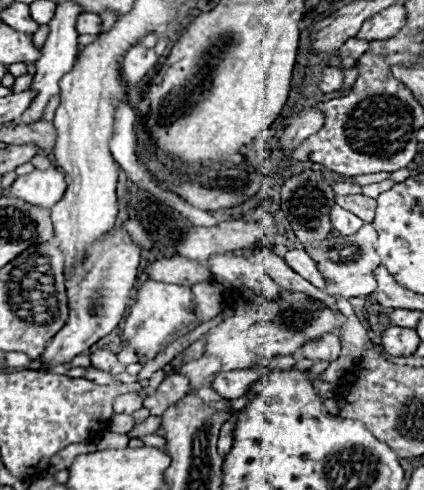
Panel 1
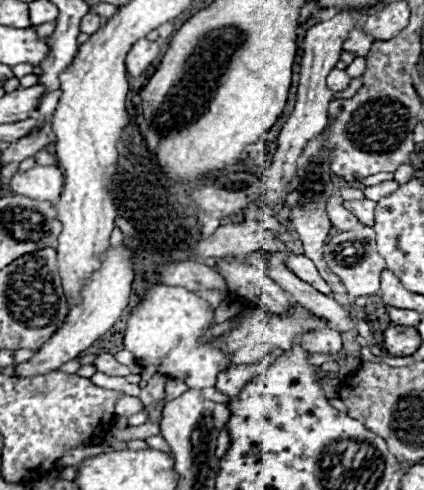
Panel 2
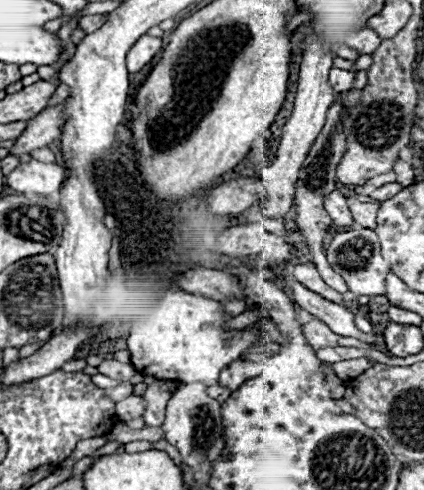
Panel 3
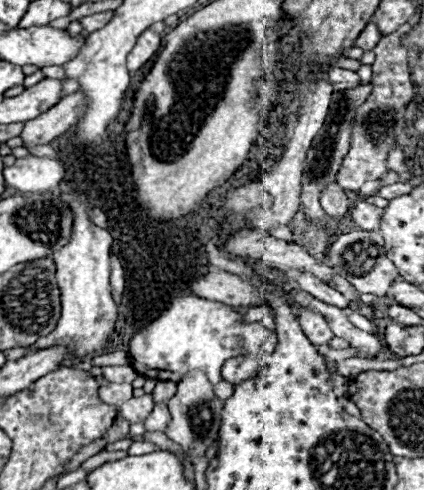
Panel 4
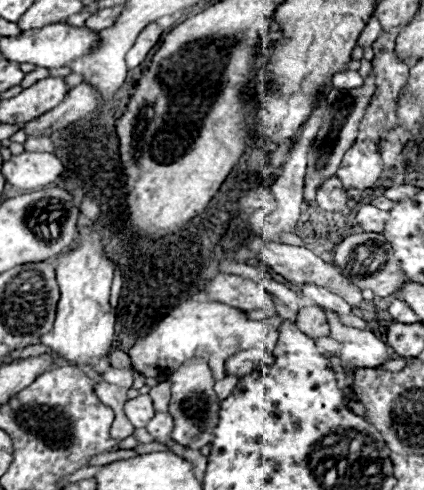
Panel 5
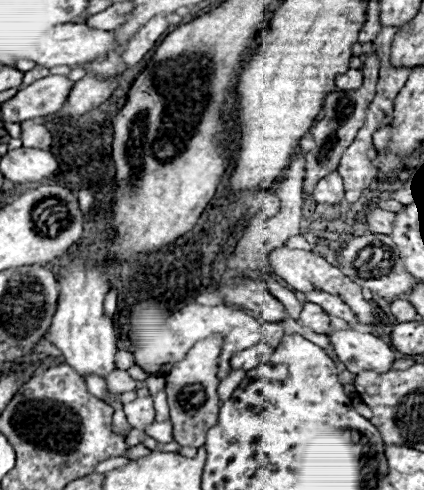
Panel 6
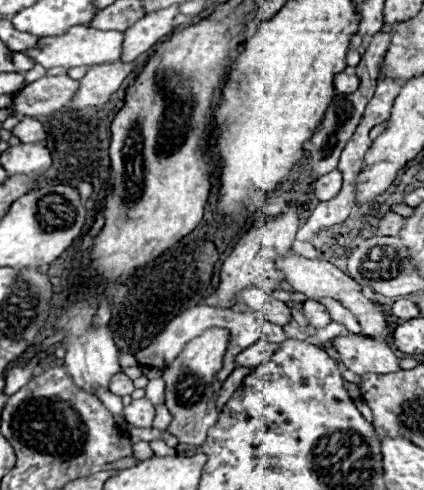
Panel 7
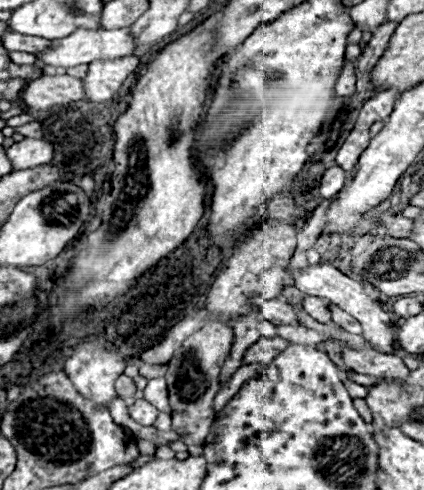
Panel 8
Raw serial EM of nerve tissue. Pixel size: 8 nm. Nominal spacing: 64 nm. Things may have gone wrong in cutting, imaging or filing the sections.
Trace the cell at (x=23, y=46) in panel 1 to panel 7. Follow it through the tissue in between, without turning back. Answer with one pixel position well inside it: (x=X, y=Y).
(x=80, y=46)

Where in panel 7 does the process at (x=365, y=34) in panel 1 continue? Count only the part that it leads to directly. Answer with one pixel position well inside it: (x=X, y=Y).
(x=403, y=3)

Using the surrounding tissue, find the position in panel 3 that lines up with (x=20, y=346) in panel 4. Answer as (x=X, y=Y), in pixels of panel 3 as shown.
(x=20, y=346)

